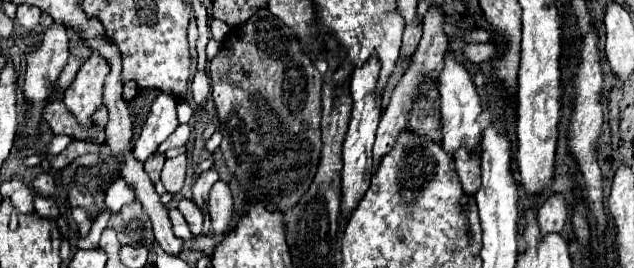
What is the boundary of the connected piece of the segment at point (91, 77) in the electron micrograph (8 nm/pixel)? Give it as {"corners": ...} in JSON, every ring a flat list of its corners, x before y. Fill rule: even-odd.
{"corners":[[92,53,78,69,72,85,64,91,64,105,76,117,80,127,92,127,92,115,102,105,104,79,110,73,106,59]]}

